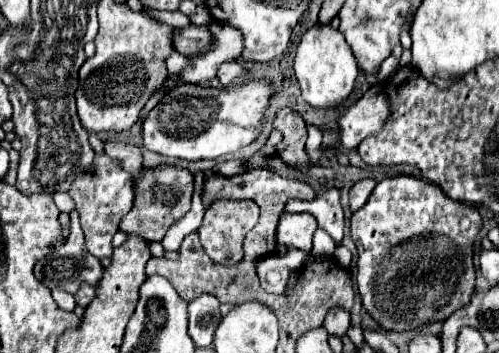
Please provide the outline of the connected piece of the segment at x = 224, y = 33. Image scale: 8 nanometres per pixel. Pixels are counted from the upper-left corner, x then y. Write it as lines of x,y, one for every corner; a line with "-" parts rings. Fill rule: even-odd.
213,22
207,30
211,32
211,46
197,56
189,56
187,66
181,70
183,82
199,84
215,80
217,68
225,60
237,60
243,50
243,36
239,30
221,22

